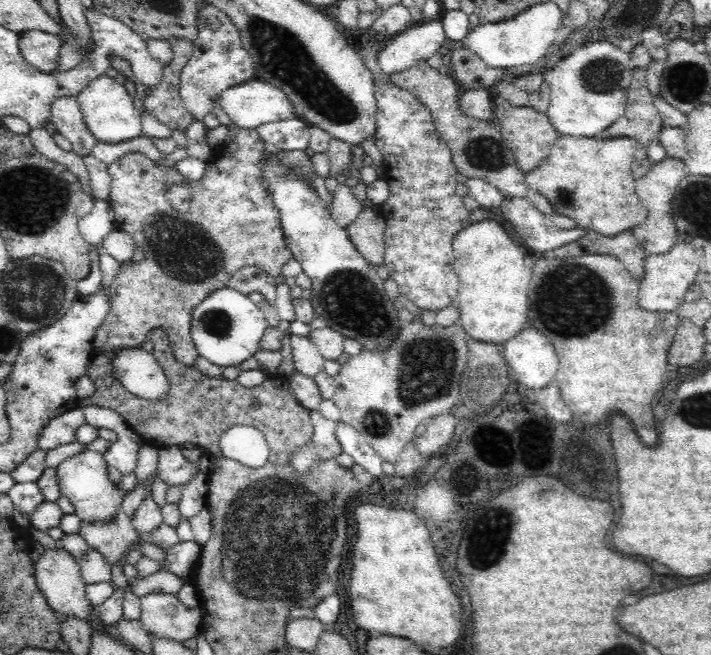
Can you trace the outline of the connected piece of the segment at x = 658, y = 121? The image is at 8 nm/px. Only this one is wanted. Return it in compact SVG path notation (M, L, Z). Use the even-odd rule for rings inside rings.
M633 69L631 73L631 85L627 90L627 101L624 116L621 116L614 124L611 124L606 130L599 132L597 136L600 138L614 138L625 136L634 143L635 155L632 167L632 174L635 179L642 178L650 170L652 161L648 159L646 150L650 148L650 144L654 144L660 132L660 128L663 126L662 117L658 113L658 109L654 106L652 96L653 94L649 91L647 83L647 70L644 69Z

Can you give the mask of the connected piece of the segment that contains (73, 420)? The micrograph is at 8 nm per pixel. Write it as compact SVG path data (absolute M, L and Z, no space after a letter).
M78 406L53 418L39 434L38 446L42 450L54 450L76 441L78 428L87 423L84 409Z

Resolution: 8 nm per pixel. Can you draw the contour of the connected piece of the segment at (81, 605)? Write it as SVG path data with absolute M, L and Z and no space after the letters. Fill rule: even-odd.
M62 546L57 548L44 548L43 552L33 561L35 566L35 579L46 597L49 607L61 618L63 616L77 616L82 620L91 620L94 608L86 599L85 586L78 559L72 556Z

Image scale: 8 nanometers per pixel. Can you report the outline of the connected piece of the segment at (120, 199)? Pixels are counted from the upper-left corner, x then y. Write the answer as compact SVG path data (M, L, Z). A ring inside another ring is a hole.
M240 128L238 132L234 134L234 140L224 142L223 144L218 145L217 148L218 151L215 155L206 161L206 170L204 170L202 178L200 178L200 180L194 180L194 182L191 180L187 181L175 169L175 167L158 167L154 165L155 161L146 158L144 155L140 155L138 152L129 152L126 156L123 156L121 159L115 160L112 164L109 164L111 180L107 201L112 207L112 211L115 215L116 223L114 226L117 229L125 231L134 240L135 246L142 248L144 259L138 263L126 261L119 267L119 274L117 275L116 280L114 280L114 284L112 284L112 291L108 294L108 312L106 312L104 320L100 322L92 340L92 358L120 349L128 349L130 347L140 348L153 328L163 328L167 332L172 358L174 358L179 364L188 368L195 367L195 361L199 358L199 355L191 337L191 318L193 310L197 308L198 304L220 288L225 288L228 280L230 280L230 278L232 278L235 272L238 272L240 268L252 266L253 268L258 268L260 271L264 271L266 276L275 278L281 273L282 266L293 257L293 255L288 251L286 242L284 241L278 209L274 207L274 201L270 199L268 191L262 187L262 179L260 179L260 170L262 170L262 166L264 166L266 150L272 149L272 145L263 141L255 128ZM176 184L186 185L192 193L193 199L191 200L190 210L188 210L186 214L181 214L172 209L172 206L170 206L170 203L168 203L166 197L164 197L164 192L166 192L170 186Z

